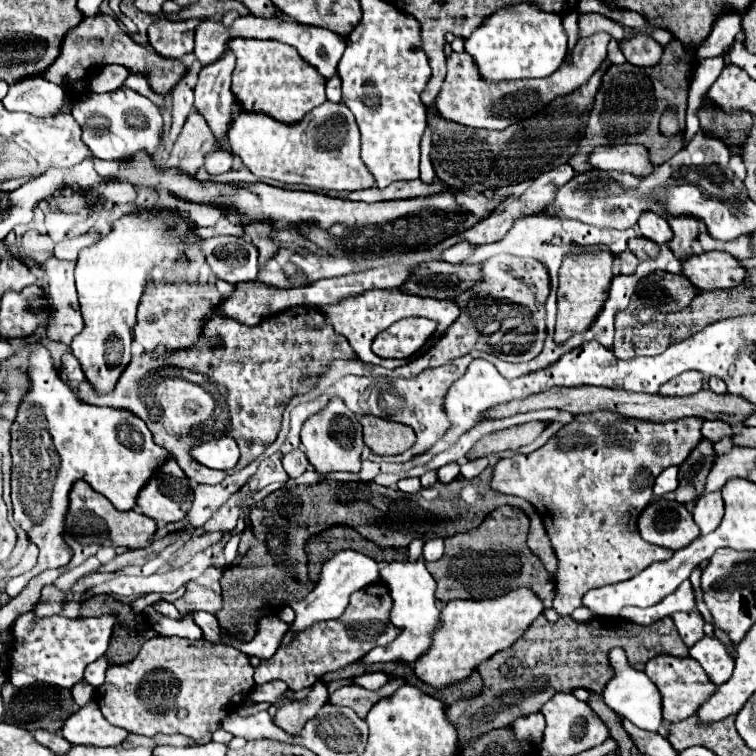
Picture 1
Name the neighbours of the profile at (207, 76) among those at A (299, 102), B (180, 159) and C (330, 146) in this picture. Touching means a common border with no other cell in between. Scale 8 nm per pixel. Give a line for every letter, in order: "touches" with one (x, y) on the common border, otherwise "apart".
A: touches (232, 71)
B: touches (209, 127)
C: touches (226, 136)

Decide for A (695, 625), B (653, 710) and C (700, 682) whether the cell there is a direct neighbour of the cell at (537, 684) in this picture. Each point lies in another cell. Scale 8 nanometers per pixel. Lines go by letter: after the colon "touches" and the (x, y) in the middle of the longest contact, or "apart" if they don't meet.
A: touches (678, 633)
B: touches (613, 666)
C: touches (661, 654)

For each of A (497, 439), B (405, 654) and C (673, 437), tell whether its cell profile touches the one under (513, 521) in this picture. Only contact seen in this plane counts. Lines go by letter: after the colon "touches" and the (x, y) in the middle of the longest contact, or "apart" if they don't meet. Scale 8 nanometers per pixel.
A: apart
B: touches (433, 579)
C: touches (554, 591)

